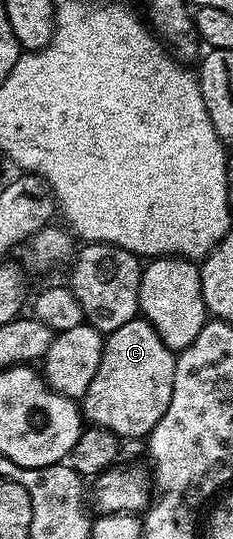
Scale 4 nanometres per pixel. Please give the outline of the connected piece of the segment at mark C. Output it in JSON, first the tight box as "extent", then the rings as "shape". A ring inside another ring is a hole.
{"extent":[80,317,177,441],"shape":[[[139,317],[128,321],[128,325],[120,325],[120,329],[105,336],[100,369],[96,369],[92,385],[88,385],[80,400],[85,422],[108,429],[122,441],[145,440],[160,417],[164,417],[168,401],[172,401],[172,381],[176,377],[177,364],[175,352],[160,341],[148,320]]]}

